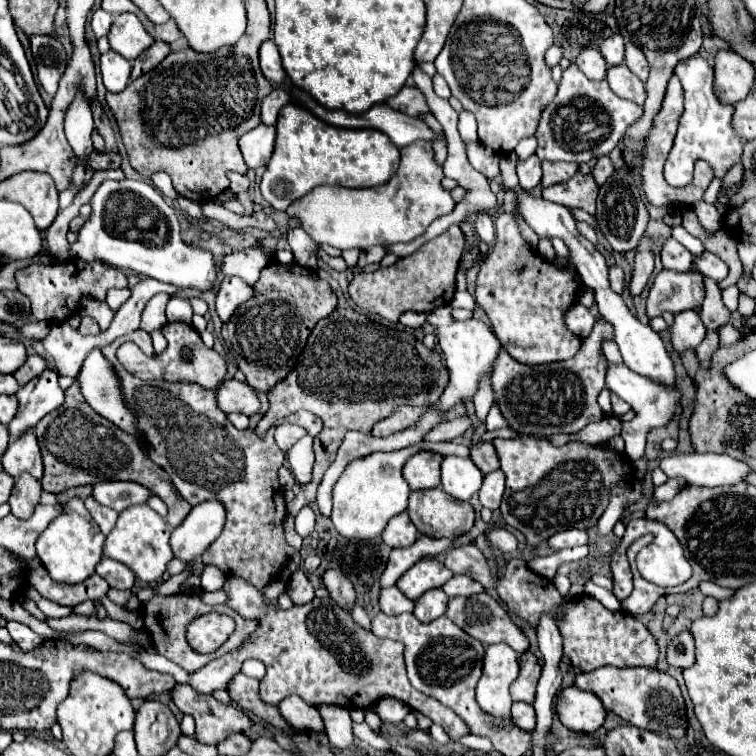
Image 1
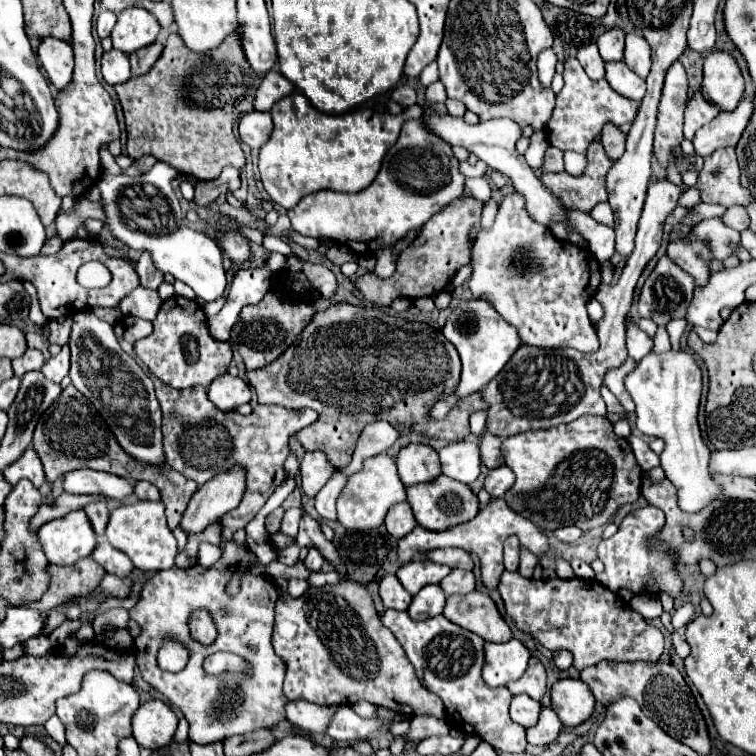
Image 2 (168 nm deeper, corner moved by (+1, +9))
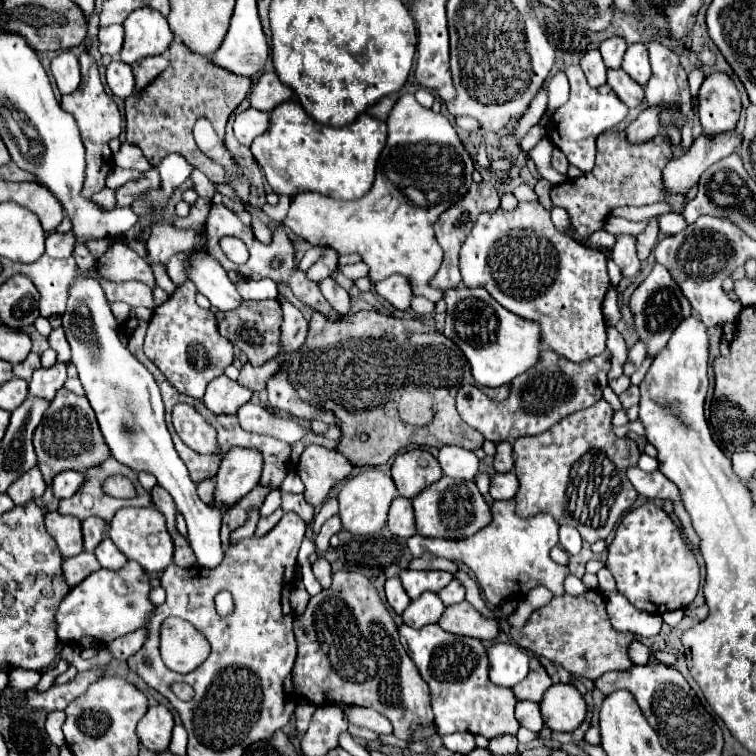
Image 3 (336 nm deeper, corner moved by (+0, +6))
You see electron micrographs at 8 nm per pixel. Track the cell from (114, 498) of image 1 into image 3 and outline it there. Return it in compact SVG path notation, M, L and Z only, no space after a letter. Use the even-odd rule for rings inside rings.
M64 470L60 472L54 482L52 482L52 488L54 488L54 496L56 498L70 498L74 496L82 484L86 482L86 476L82 472L76 472L76 470Z

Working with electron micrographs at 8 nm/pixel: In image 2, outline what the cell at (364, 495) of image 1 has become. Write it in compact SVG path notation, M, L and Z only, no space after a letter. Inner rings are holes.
M375 455L365 459L363 469L347 479L347 485L337 499L339 523L349 531L367 532L383 525L383 519L391 505L405 501L405 485L397 475L395 461L387 455Z

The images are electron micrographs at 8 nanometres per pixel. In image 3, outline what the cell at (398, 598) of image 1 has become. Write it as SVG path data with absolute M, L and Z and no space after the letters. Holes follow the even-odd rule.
M390 578L390 580L386 580L386 598L388 598L388 604L390 604L390 608L396 612L396 614L402 614L406 608L408 608L408 604L410 604L410 596L406 594L406 590L402 588L402 584L400 584L400 578Z

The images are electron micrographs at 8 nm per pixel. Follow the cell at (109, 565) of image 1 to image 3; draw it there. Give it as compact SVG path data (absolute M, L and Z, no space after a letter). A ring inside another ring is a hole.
M108 536L98 544L94 554L96 554L100 566L106 568L106 570L118 570L128 562L128 558L116 548L116 544Z

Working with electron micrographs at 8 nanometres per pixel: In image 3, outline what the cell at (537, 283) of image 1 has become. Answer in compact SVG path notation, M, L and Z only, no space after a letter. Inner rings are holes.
M520 202L514 210L484 212L478 216L472 232L460 250L462 282L468 288L486 288L490 296L512 314L532 320L540 326L542 346L562 354L572 362L590 360L606 350L606 320L602 300L610 286L606 256L556 230L550 212L538 202Z

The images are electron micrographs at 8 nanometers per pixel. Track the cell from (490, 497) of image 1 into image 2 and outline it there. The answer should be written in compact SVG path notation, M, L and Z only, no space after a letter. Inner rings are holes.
M501 465L497 469L491 469L489 475L485 477L485 489L487 493L495 499L495 497L503 497L505 491L515 483L515 475L507 465Z

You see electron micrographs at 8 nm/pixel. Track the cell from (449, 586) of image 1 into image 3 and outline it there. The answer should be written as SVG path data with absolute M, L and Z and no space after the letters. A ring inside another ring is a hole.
M454 578L446 588L442 588L442 592L438 592L438 596L442 598L442 602L444 602L446 606L458 604L458 602L464 600L464 586Z

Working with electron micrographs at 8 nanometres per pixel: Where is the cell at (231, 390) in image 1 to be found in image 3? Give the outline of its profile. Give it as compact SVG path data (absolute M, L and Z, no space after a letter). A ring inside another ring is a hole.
M218 376L212 380L204 394L204 404L214 414L236 414L238 408L250 402L252 392L228 376Z

